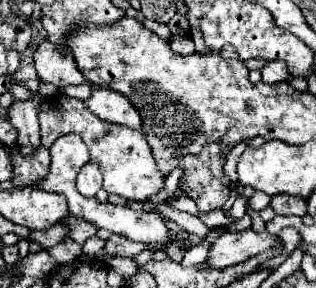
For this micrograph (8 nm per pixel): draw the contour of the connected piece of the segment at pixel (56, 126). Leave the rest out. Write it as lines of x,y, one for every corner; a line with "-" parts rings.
63,93
45,97
39,107
39,123
41,123
41,143
49,149
57,137
67,133
77,133
91,151
91,161
95,161
103,175
103,189
107,193
117,193
129,201
143,201
149,195
163,189
163,175
157,171
157,163
151,155
151,147
145,141
141,131
115,125
95,117
83,101
67,97

